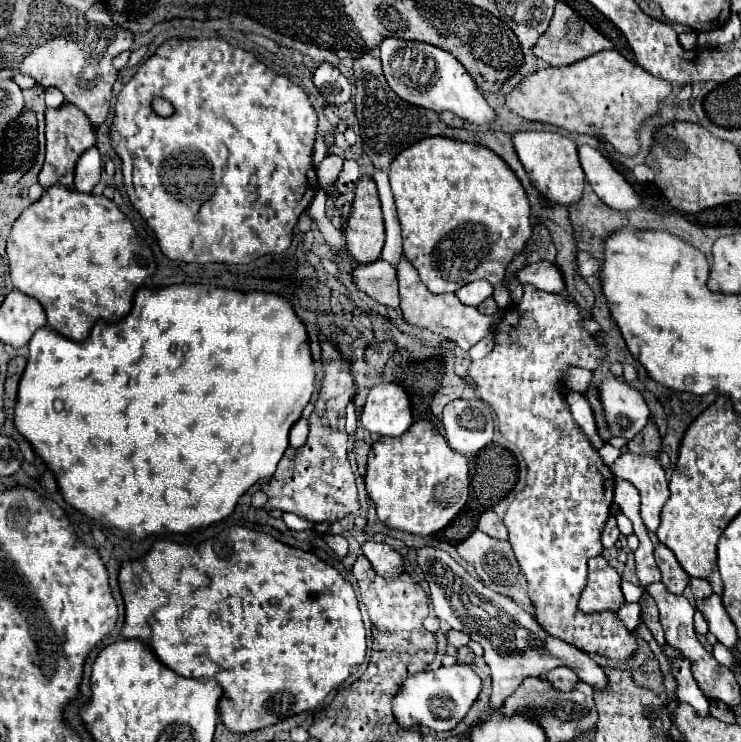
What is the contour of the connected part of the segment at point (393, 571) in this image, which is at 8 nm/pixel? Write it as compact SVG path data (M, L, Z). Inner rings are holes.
M362 542L362 554L370 560L372 568L386 578L394 578L402 572L402 556L390 548L388 544L380 542Z

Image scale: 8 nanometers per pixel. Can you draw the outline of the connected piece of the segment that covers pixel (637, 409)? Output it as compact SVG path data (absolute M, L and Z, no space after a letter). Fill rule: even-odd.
M608 378L600 386L600 400L604 404L608 428L614 436L632 440L646 426L650 410L644 396L634 386Z

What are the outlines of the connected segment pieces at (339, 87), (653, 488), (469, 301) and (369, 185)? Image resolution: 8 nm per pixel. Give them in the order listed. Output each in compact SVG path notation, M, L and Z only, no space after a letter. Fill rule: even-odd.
M320 64L314 72L314 86L324 96L326 102L332 102L336 106L346 104L352 96L352 84L342 76L342 72L332 64Z
M622 454L612 466L616 478L632 482L642 498L640 516L648 532L656 532L660 526L660 512L666 500L670 498L668 480L664 476L658 458L642 454Z
M478 280L478 282L472 282L472 284L466 284L462 286L456 296L460 298L462 304L466 306L478 306L480 302L484 302L486 298L492 296L492 286L486 284L484 280Z
M362 176L346 222L346 250L358 264L378 260L384 244L384 220L376 184L370 176Z

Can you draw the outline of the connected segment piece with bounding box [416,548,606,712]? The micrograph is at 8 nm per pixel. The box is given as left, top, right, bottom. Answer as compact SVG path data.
M418 548L416 564L424 572L424 580L430 586L430 600L440 622L452 630L460 630L484 648L484 660L492 672L492 698L490 710L500 710L504 700L522 684L528 676L542 676L552 668L568 666L586 684L606 686L606 674L590 660L582 650L548 636L544 628L514 600L492 590L484 582L472 578L448 552L438 548Z

